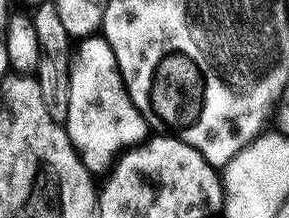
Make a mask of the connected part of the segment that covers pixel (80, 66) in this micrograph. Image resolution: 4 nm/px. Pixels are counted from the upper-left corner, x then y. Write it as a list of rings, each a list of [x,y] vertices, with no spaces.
[[[95,34],[77,41],[70,61],[68,118],[64,125],[78,157],[92,174],[109,173],[112,165],[127,150],[147,139],[148,125],[141,110],[132,102],[126,84],[105,36]]]

